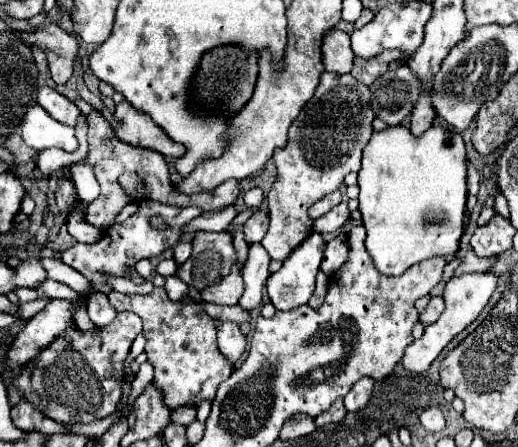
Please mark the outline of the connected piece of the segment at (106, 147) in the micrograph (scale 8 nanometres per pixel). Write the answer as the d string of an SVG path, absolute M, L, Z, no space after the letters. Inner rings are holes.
M92 109L90 113L90 153L88 153L88 163L94 167L94 175L96 181L100 185L100 195L88 203L86 207L86 215L84 219L96 227L100 227L102 231L106 231L116 215L120 215L120 211L132 201L132 195L126 193L126 189L120 185L118 177L122 173L136 173L142 179L142 187L140 191L154 201L160 201L164 205L174 205L174 207L198 207L202 211L212 211L212 209L220 209L226 205L232 205L240 193L238 181L226 181L220 187L216 187L216 191L200 191L200 195L180 195L180 191L172 191L172 187L176 183L170 181L170 167L164 159L164 155L160 155L158 151L148 151L144 147L132 147L120 139L116 139L114 127L104 119L104 115L98 109Z

